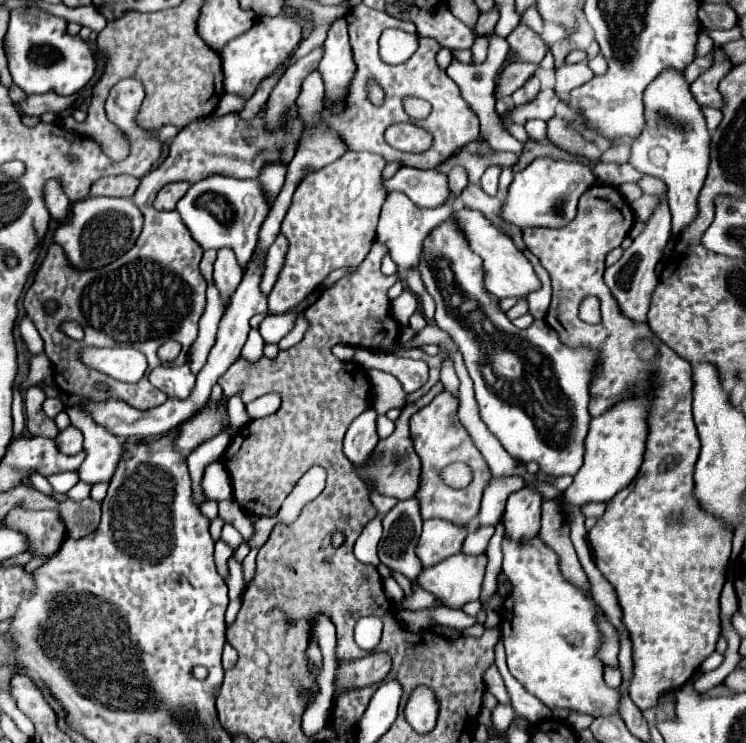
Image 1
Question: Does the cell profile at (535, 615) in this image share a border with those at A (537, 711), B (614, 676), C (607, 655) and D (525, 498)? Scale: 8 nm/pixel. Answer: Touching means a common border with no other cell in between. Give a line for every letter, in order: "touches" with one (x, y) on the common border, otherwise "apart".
A: touches (518, 680)
B: touches (606, 682)
C: touches (601, 640)
D: touches (520, 539)

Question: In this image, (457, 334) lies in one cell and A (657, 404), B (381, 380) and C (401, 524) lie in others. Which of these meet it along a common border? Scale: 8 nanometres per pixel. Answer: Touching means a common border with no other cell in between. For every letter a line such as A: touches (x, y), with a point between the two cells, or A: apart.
A: touches (577, 347)
B: apart
C: apart

